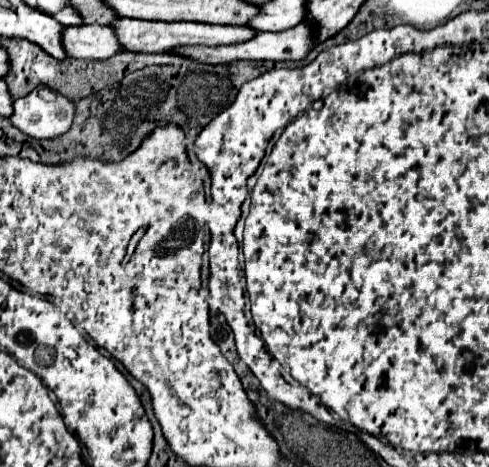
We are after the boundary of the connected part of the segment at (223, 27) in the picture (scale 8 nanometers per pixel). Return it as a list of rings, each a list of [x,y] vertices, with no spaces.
[[[115,18],[111,22],[115,28],[115,36],[119,36],[119,44],[127,50],[135,52],[167,52],[177,46],[229,46],[251,40],[257,32],[251,32],[247,26],[231,26],[231,24],[191,24],[191,22],[157,22],[157,20],[131,20],[131,18]]]

